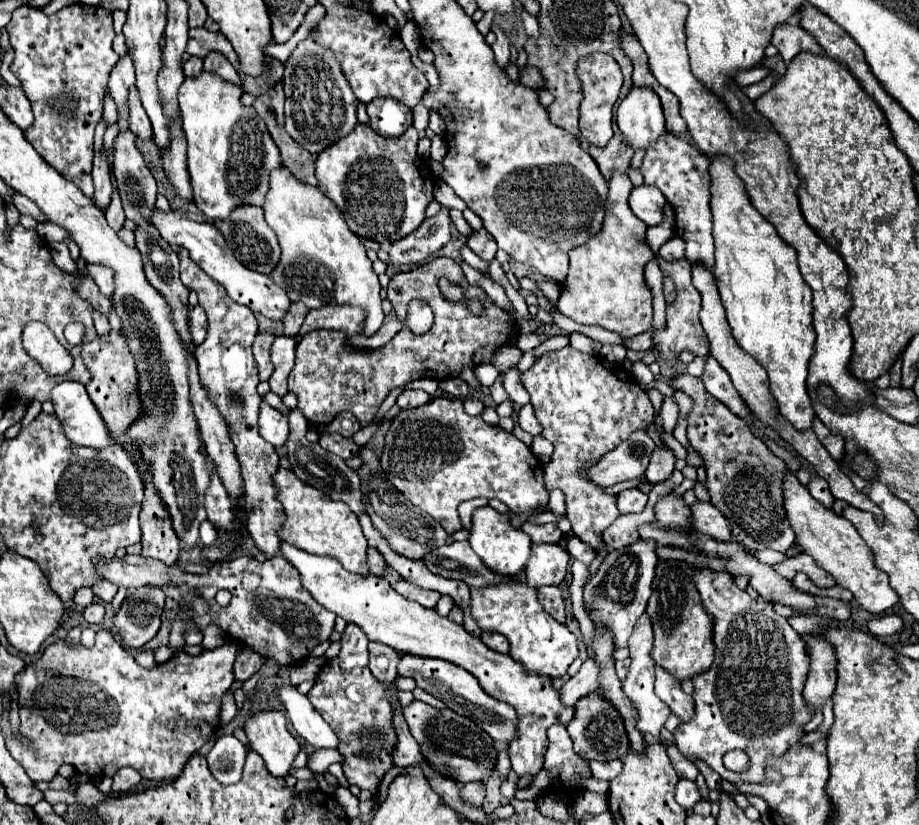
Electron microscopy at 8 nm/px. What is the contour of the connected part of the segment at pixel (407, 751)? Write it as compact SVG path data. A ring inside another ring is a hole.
M393 698L393 728L397 730L397 746L393 750L393 766L405 768L405 766L413 766L413 764L423 764L425 758L415 742L415 738L411 736L407 722L401 714L401 704Z

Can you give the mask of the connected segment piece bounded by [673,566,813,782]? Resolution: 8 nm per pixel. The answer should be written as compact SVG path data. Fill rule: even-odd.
M695 566L693 582L701 594L703 608L713 617L715 662L707 672L693 678L695 716L693 720L683 722L675 728L675 744L689 760L705 760L721 778L729 782L761 782L761 778L765 778L765 760L769 756L781 756L789 746L797 744L805 734L803 726L813 718L813 710L803 698L809 654L801 636L791 628L791 624L783 616L775 614L769 602L755 600L745 590L737 588L735 578L729 576L729 572L715 572L705 566ZM735 748L743 750L749 756L749 766L743 772L729 772L723 766L723 754Z

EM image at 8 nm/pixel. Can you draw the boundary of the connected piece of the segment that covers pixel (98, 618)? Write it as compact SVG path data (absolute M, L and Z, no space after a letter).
M91 604L89 608L85 608L83 614L89 624L101 624L103 616L105 616L105 608L103 608L103 604Z

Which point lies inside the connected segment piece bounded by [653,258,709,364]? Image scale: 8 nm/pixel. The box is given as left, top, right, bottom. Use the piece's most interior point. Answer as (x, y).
(683, 332)

